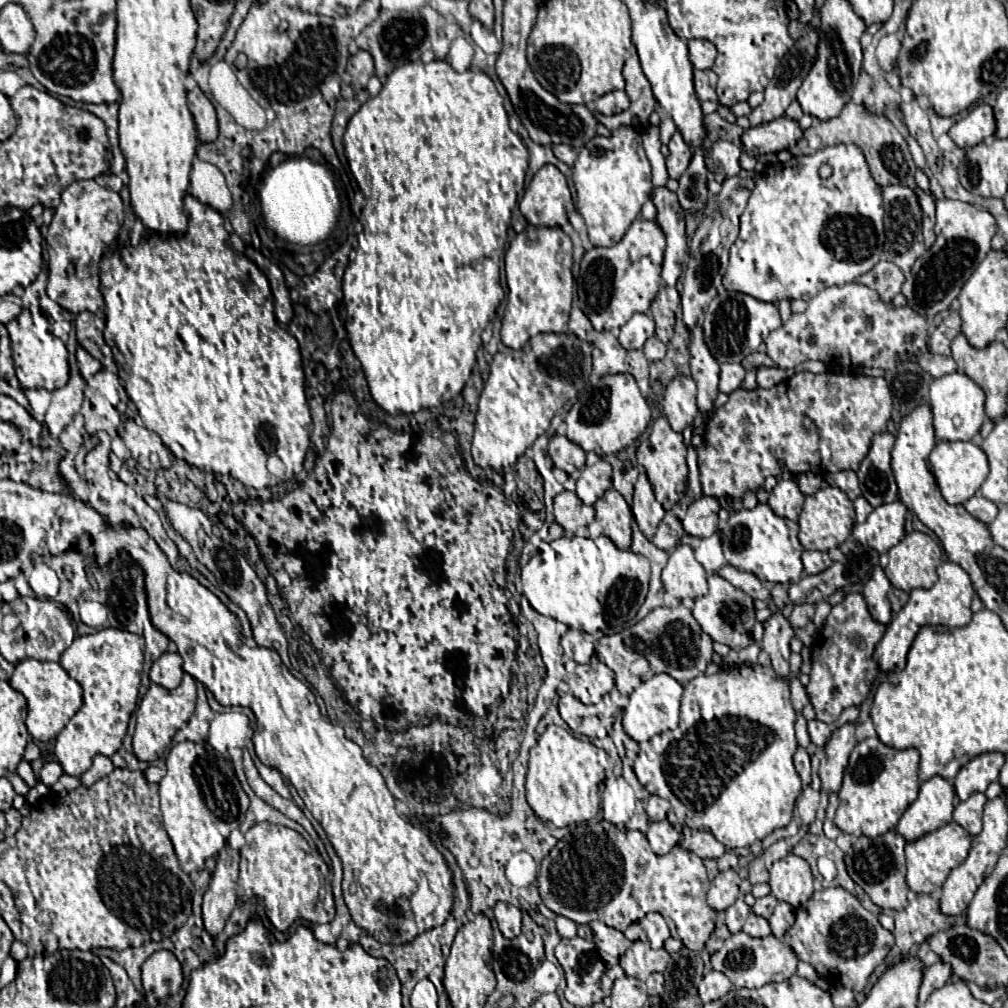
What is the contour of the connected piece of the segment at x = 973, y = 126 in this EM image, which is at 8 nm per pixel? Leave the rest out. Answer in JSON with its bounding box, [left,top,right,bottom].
[949,104,995,150]

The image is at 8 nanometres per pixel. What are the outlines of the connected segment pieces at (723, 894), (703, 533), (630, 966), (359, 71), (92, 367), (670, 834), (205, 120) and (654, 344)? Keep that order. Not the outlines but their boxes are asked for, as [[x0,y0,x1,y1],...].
[[707,870,741,912],[683,496,719,538],[621,940,669,980],[347,50,375,90],[77,346,101,378],[647,820,681,856],[189,86,217,140],[643,336,667,362]]

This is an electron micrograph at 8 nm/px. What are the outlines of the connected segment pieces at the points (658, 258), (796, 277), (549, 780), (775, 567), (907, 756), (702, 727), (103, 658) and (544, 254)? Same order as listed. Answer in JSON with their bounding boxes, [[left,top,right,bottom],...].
[[579,218,665,330],[723,144,885,304],[527,726,623,828],[721,504,803,582],[835,738,919,836],[635,664,801,848],[55,628,145,776],[501,228,573,348]]

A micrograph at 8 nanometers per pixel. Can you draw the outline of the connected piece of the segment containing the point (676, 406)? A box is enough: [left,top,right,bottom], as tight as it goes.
[663,376,699,432]

